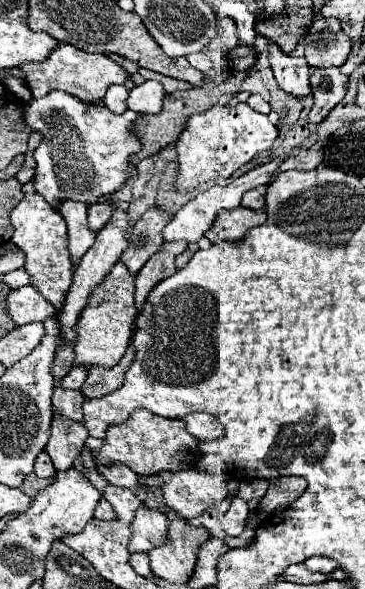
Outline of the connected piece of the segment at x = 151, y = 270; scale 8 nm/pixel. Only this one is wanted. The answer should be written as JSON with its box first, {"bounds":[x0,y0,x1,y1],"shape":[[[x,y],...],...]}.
{"bounds":[135,242,187,312],"shape":[[[165,242],[163,250],[159,250],[159,254],[155,254],[155,258],[151,258],[151,262],[147,262],[135,276],[135,306],[137,312],[141,312],[145,298],[149,296],[149,292],[165,278],[173,276],[177,272],[175,268],[175,258],[187,248],[187,242]]]}

